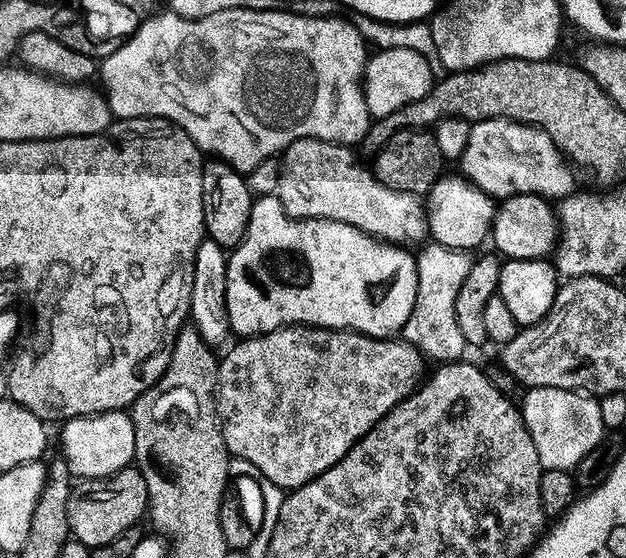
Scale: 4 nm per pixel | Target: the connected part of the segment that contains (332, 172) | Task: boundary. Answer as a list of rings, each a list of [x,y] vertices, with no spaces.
[[[309,136],[298,138],[282,153],[280,177],[274,195],[280,199],[284,213],[293,220],[346,222],[389,244],[403,245],[408,242],[404,240],[423,241],[429,230],[421,197],[384,186],[364,165],[361,157],[347,144]]]

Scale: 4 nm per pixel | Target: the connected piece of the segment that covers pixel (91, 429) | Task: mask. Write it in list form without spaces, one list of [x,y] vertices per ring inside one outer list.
[[[127,411],[96,412],[92,416],[76,416],[73,420],[63,421],[60,432],[59,455],[66,462],[69,473],[80,480],[97,480],[112,476],[123,468],[129,467],[136,459],[136,443],[134,442],[134,426],[132,417]]]

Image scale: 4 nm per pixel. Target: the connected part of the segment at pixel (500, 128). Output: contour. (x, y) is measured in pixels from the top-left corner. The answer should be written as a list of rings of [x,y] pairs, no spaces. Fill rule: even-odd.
[[[501,116],[483,118],[468,129],[466,150],[458,161],[465,180],[493,198],[510,196],[543,196],[549,202],[559,202],[566,195],[564,164],[566,158],[560,148],[540,128],[520,124]]]

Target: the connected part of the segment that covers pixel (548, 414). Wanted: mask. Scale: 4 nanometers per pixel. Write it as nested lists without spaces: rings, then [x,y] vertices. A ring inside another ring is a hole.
[[[547,384],[537,385],[535,388],[525,391],[524,402],[520,404],[521,416],[526,422],[526,428],[537,447],[541,469],[566,469],[571,471],[584,459],[587,459],[590,450],[594,450],[606,435],[606,427],[603,424],[602,412],[599,401],[587,393],[577,390],[562,390],[557,386]]]

